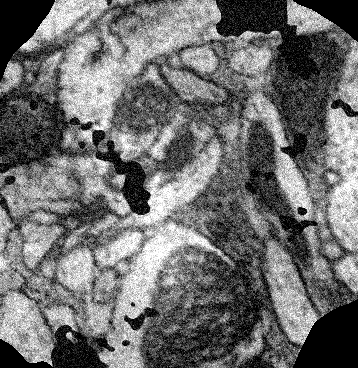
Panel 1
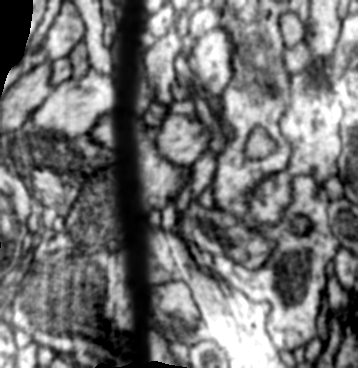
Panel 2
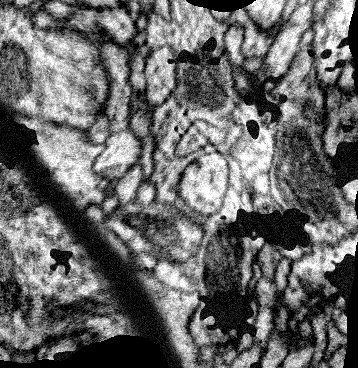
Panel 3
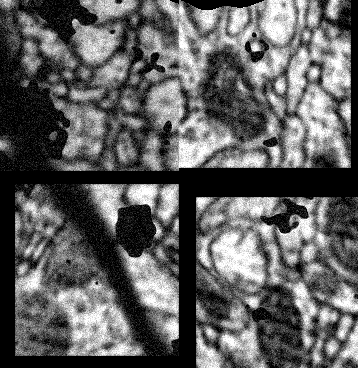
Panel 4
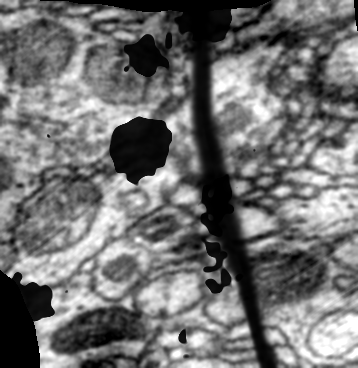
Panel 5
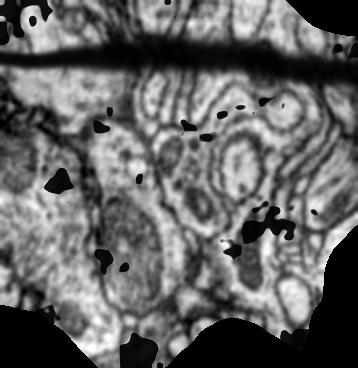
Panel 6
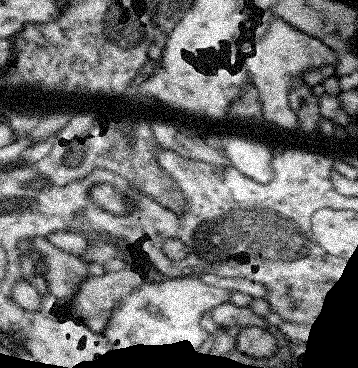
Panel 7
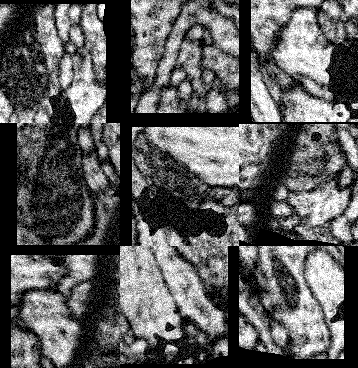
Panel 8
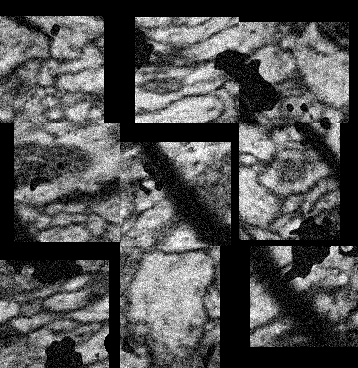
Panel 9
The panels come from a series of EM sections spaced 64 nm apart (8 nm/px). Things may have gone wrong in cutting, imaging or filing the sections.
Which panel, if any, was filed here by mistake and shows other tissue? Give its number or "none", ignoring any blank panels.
1

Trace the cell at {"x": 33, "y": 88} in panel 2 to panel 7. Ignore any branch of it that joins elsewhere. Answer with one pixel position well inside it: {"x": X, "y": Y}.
{"x": 340, "y": 26}

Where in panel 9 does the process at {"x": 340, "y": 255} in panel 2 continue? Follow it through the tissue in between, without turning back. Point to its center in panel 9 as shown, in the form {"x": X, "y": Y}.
{"x": 140, "y": 239}

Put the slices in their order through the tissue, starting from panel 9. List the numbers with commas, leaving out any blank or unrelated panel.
9, 8, 7, 6, 5, 4, 3, 2

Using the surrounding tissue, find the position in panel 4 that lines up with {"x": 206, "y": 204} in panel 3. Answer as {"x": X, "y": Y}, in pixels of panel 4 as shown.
{"x": 247, "y": 283}

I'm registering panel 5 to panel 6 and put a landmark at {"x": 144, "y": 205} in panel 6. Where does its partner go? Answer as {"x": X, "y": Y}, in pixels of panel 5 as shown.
{"x": 100, "y": 221}

